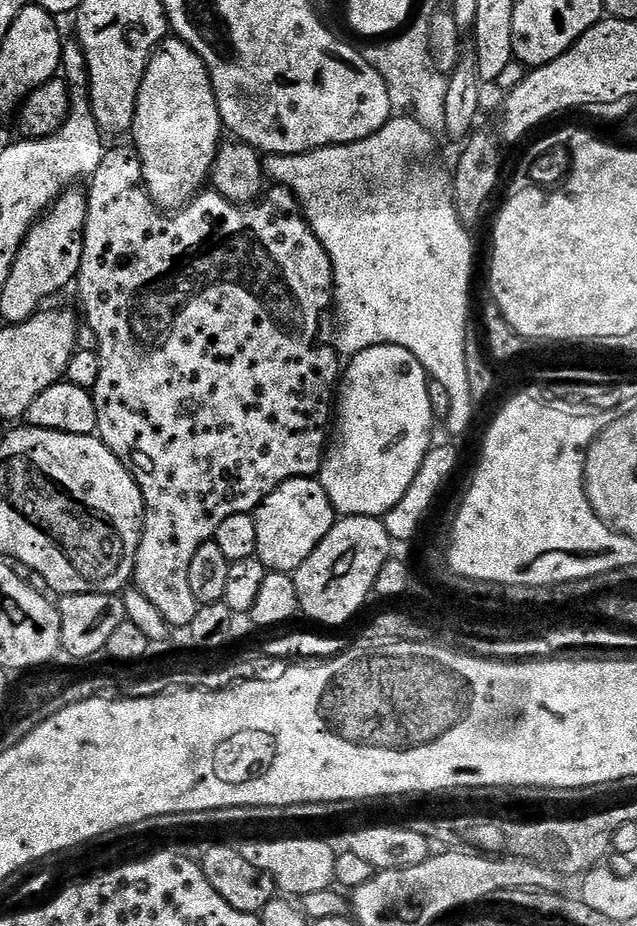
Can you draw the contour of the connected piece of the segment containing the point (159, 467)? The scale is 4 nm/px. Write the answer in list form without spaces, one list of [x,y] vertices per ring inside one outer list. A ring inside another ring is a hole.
[[[109,147],[98,170],[94,170],[87,181],[88,213],[82,262],[74,289],[84,307],[83,319],[90,330],[98,334],[100,369],[98,382],[90,390],[96,411],[96,432],[100,441],[124,463],[126,470],[130,470],[144,499],[144,525],[132,571],[134,587],[142,590],[143,596],[162,614],[162,618],[166,618],[169,629],[187,630],[201,606],[190,591],[190,561],[194,559],[198,546],[213,539],[218,526],[222,526],[226,518],[243,512],[255,513],[257,506],[271,492],[278,490],[282,482],[299,476],[315,477],[324,461],[326,445],[330,440],[330,425],[334,420],[334,397],[342,376],[341,357],[329,341],[327,344],[320,337],[324,315],[330,312],[334,304],[332,267],[322,242],[318,242],[300,203],[296,201],[296,195],[289,188],[269,187],[259,202],[247,206],[231,204],[215,190],[204,190],[191,204],[169,214],[153,202],[144,185],[142,162],[135,147],[127,147]]]

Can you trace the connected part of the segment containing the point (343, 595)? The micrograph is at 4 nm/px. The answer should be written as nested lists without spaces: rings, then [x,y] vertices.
[[[345,516],[337,519],[336,525],[318,542],[314,554],[302,562],[302,566],[294,573],[300,612],[308,615],[310,619],[317,620],[320,624],[344,624],[364,603],[368,595],[373,595],[378,570],[393,555],[394,541],[388,536],[388,531],[383,519],[375,516]]]

